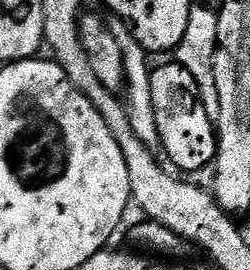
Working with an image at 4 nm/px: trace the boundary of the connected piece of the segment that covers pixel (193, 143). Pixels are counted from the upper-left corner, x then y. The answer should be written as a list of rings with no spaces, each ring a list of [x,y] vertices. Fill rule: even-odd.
[[[174,60],[168,62],[168,66],[156,65],[151,72],[151,91],[153,92],[153,108],[157,112],[159,141],[162,149],[167,149],[167,154],[171,157],[172,162],[170,165],[176,171],[203,170],[206,166],[208,169],[215,161],[215,151],[217,149],[217,131],[213,116],[209,112],[205,112],[205,104],[201,100],[193,76],[189,76],[189,72],[185,72],[185,68],[181,68],[178,62]]]

